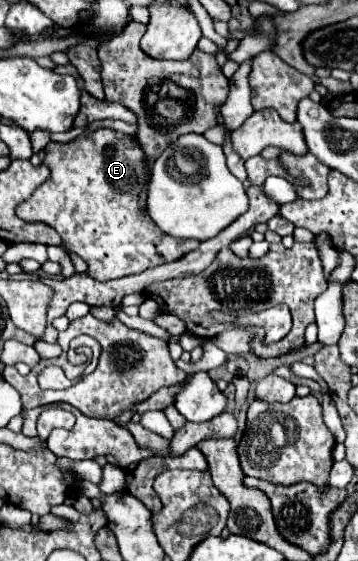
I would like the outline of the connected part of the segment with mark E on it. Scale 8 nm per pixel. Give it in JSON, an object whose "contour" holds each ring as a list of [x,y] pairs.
{"contour":[[[96,129],[76,137],[70,143],[48,143],[44,165],[50,169],[48,181],[44,181],[44,185],[40,185],[32,197],[28,197],[28,201],[22,201],[16,207],[16,215],[20,219],[22,215],[36,215],[40,223],[56,229],[64,245],[90,265],[90,273],[96,277],[96,281],[110,281],[142,273],[144,269],[176,261],[200,245],[196,239],[178,239],[166,235],[156,223],[150,221],[148,211],[140,207],[140,189],[148,185],[148,163],[140,143],[132,135],[112,129]]]}

